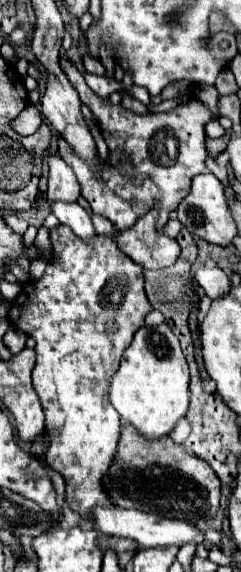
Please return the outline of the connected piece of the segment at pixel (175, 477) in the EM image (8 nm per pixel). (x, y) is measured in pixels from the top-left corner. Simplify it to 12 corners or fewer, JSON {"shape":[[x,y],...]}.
{"shape":[[122,427],[116,507],[216,517],[220,479],[168,435]]}

